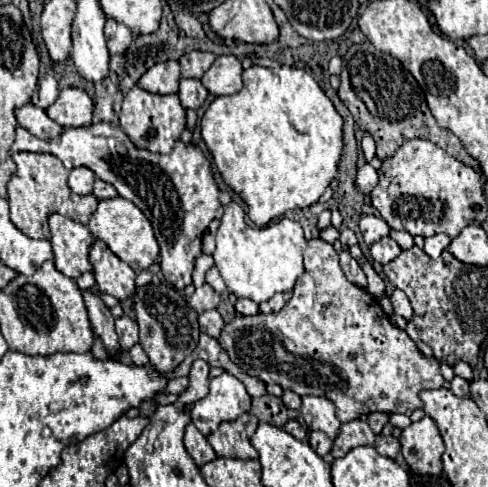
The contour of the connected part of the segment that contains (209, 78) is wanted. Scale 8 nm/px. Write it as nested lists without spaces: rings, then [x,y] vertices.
[[[218,56],[200,82],[212,96],[236,94],[242,88],[242,64],[236,56]]]

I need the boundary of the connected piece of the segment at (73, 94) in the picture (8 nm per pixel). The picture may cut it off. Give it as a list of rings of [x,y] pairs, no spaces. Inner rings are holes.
[[[64,88],[46,114],[64,128],[88,126],[92,122],[94,104],[82,88]]]

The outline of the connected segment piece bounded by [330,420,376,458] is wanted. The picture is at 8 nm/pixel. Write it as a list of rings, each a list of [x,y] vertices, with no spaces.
[[[362,420],[344,422],[338,438],[334,440],[330,454],[332,454],[332,458],[342,458],[356,446],[374,446],[374,438],[376,436],[366,422],[362,422]]]

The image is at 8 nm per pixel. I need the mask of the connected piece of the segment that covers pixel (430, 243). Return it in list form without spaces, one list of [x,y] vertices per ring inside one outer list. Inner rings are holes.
[[[436,234],[436,236],[430,236],[430,238],[424,238],[424,252],[430,256],[430,258],[438,258],[442,254],[442,250],[446,250],[450,244],[450,238],[444,236],[444,234]]]

